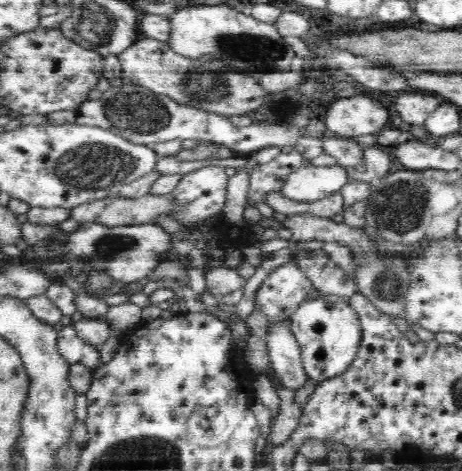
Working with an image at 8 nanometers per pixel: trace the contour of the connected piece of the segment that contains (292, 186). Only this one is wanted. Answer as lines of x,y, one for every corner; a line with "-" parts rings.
340,165
332,167
300,167
284,186
284,195
292,200
312,203
337,194
349,183
348,171

